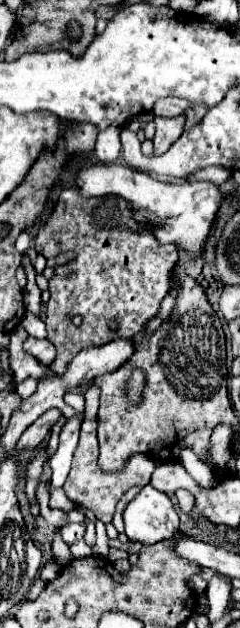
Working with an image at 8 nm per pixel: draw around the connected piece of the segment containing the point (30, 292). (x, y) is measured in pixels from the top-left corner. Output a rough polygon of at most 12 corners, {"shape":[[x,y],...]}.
{"shape":[[28,256],[26,264],[28,284],[24,288],[24,304],[40,316],[40,288],[34,282],[36,272]]}

